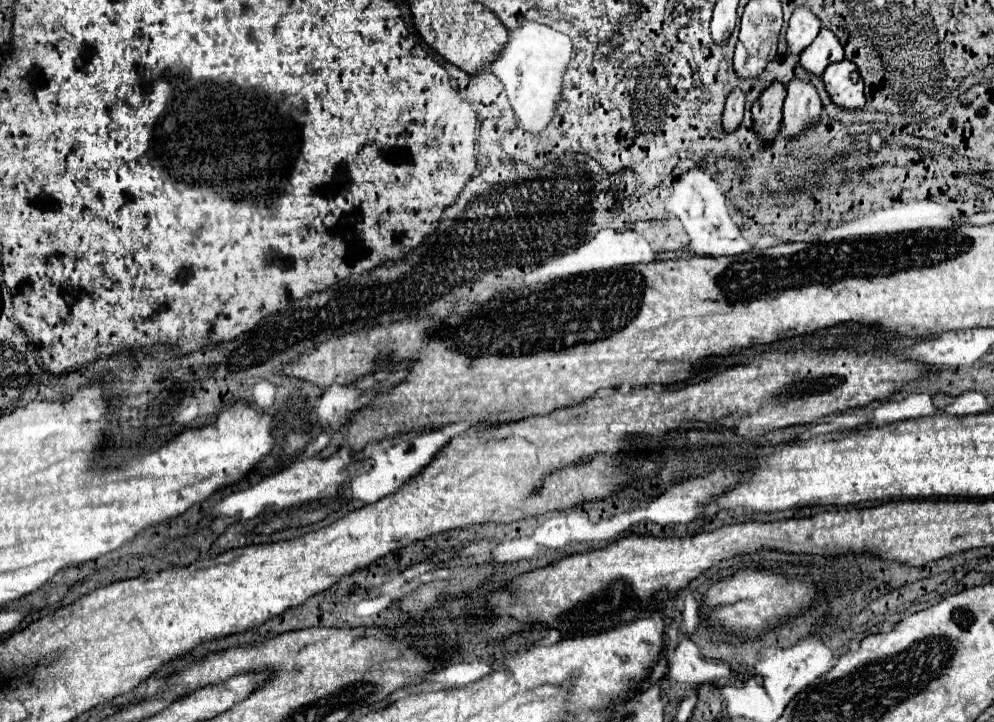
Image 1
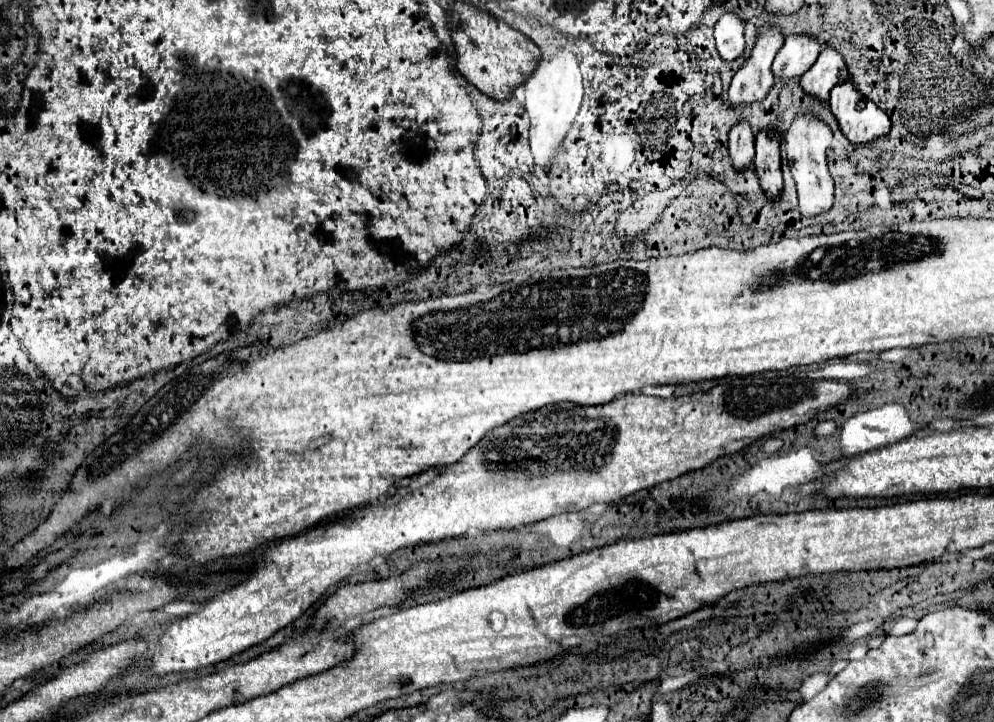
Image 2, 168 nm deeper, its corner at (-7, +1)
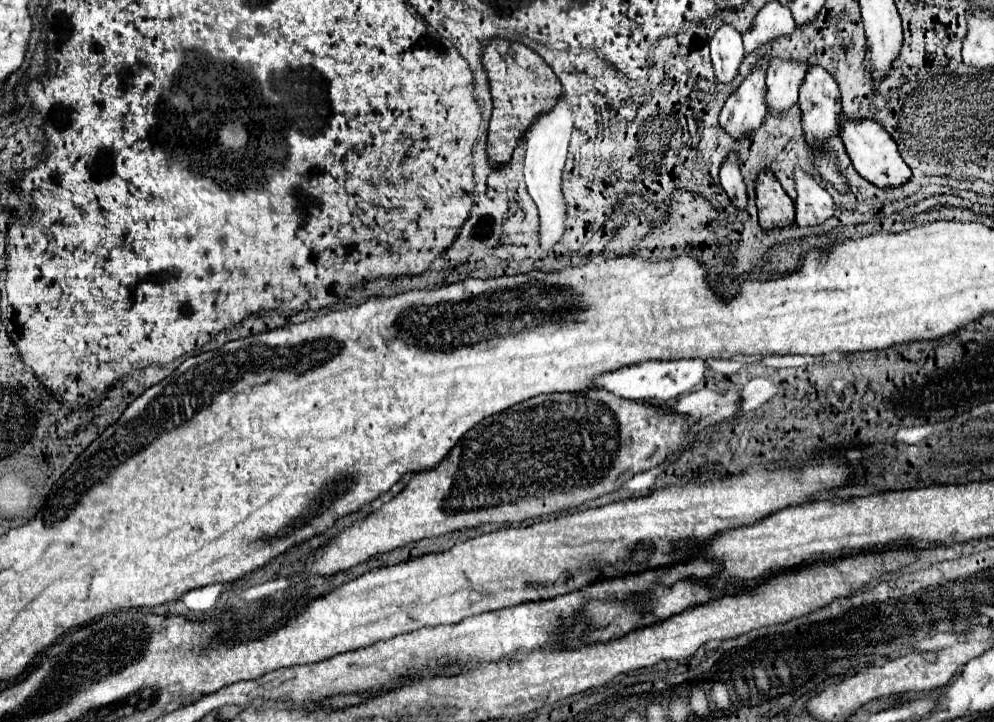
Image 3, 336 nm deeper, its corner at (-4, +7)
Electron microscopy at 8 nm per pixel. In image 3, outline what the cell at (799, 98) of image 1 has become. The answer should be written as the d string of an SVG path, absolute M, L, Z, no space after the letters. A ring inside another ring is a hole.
M796 168L794 182L796 182L796 192L798 192L798 198L794 202L798 226L822 224L826 218L834 214L832 196L828 194L826 188L820 186L820 182L814 180L810 172Z

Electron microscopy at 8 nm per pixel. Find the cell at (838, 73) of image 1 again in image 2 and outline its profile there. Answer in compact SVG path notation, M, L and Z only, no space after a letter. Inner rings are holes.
M851 80L835 86L829 100L831 112L843 136L855 146L867 146L891 130L891 120L871 100L863 98L851 86Z

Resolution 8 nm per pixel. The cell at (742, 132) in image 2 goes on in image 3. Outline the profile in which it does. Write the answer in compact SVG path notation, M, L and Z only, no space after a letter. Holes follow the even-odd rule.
M732 150L726 156L726 160L720 168L720 184L738 208L746 208L746 200L748 200L746 184L744 184L742 174L740 174L740 160L736 156L736 150Z

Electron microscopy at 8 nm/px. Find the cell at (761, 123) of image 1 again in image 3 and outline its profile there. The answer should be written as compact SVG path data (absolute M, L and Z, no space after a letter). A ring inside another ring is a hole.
M764 168L764 172L756 178L756 206L760 226L764 230L794 222L794 202L772 176L772 170Z

